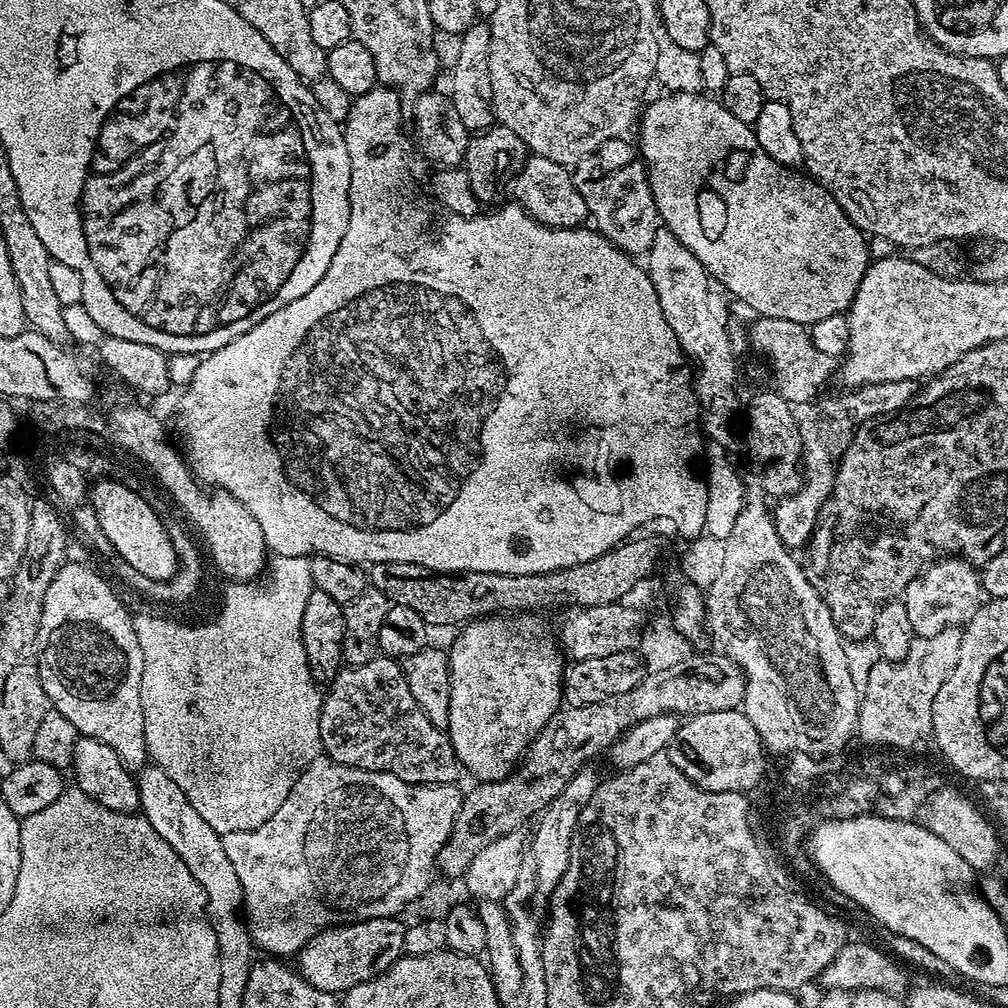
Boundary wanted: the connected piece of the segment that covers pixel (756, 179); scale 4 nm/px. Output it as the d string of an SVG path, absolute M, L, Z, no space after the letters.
M673 92L660 95L664 96L658 97L649 108L647 105L638 120L638 129L640 128L638 152L645 168L648 169L648 185L654 196L659 223L669 228L674 238L678 238L678 242L682 242L682 246L686 246L686 250L690 250L690 254L694 254L694 258L702 262L708 275L725 293L728 291L730 295L737 296L746 307L756 311L757 317L786 318L790 322L811 326L836 313L847 313L870 263L868 244L864 241L865 233L862 229L854 226L854 222L850 222L842 206L834 202L832 195L817 180L813 180L807 174L801 174L797 169L787 168L774 162L774 158L770 158L770 154L766 154L762 146L758 146L755 131L749 125L738 122L738 118L734 118L734 114L730 114L730 110L726 110L719 99L709 98L700 92Z

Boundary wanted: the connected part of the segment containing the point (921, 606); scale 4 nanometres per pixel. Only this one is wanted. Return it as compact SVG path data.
M959 555L941 558L908 583L902 602L917 637L934 636L947 628L967 625L982 606L980 572Z

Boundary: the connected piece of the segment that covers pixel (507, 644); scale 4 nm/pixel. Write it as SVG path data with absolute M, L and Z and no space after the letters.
M497 614L485 616L479 620L470 620L455 633L455 635L457 634L456 641L453 642L452 648L447 649L448 665L450 666L450 718L446 731L456 751L456 759L467 771L469 768L477 776L475 779L480 782L501 780L509 776L513 768L519 765L524 753L528 751L528 745L531 744L535 736L550 722L550 718L560 711L562 701L566 696L566 664L565 661L560 661L561 653L558 651L557 645L555 643L552 645L548 640L539 640L536 636L528 637L528 624L524 620L527 619L517 618L512 614Z

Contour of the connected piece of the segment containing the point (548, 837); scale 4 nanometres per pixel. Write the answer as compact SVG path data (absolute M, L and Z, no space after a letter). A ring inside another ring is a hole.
M586 766L570 782L566 782L566 790L550 802L550 806L540 813L536 823L536 834L530 840L530 860L536 866L536 895L534 904L537 909L549 907L550 901L556 895L556 888L562 882L566 870L570 866L570 854L572 853L572 839L576 837L578 818L582 810L586 810L586 802L594 798L594 790L598 783L595 767Z

